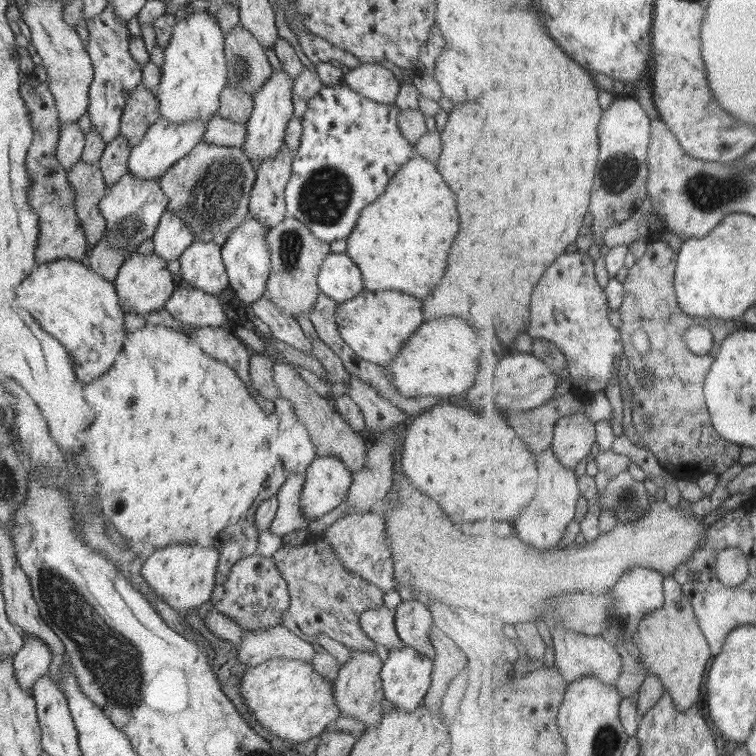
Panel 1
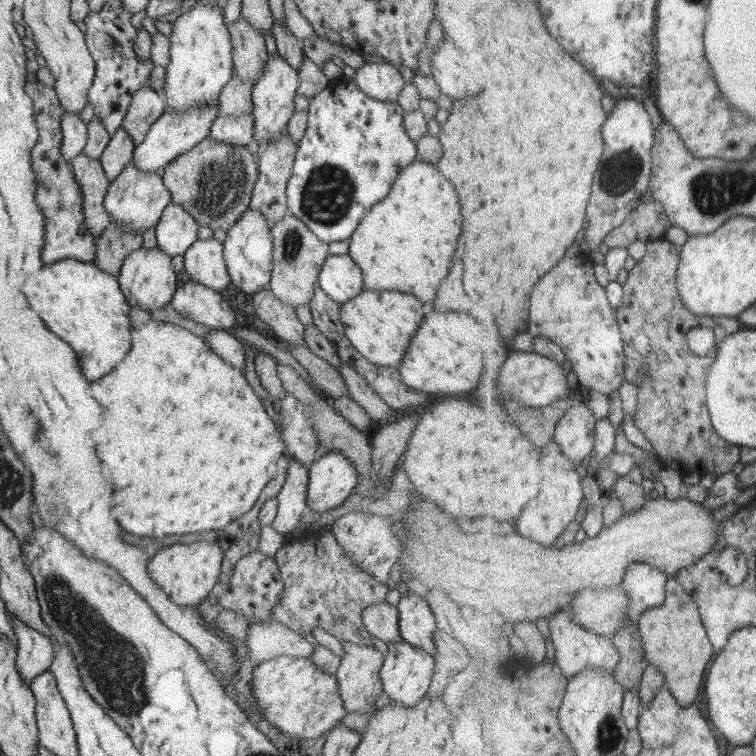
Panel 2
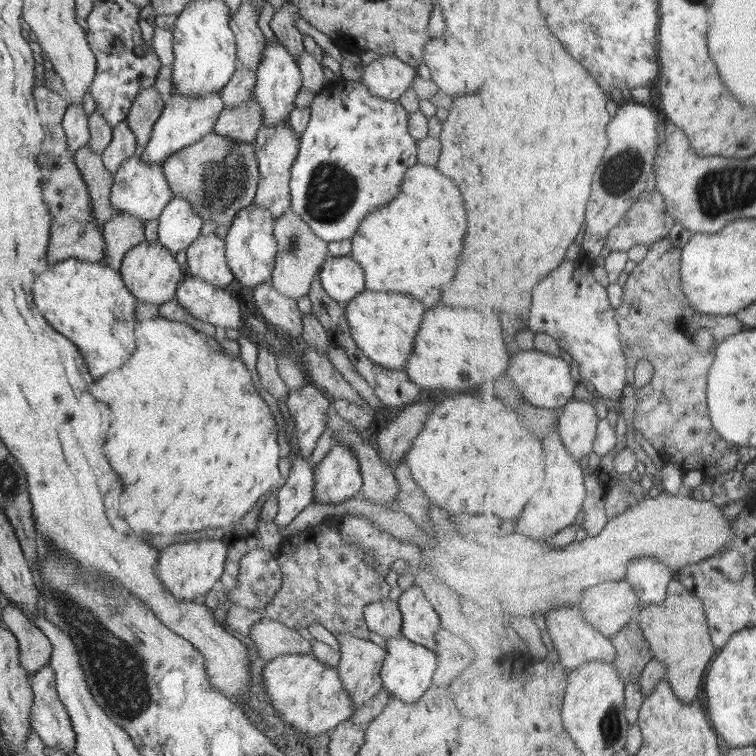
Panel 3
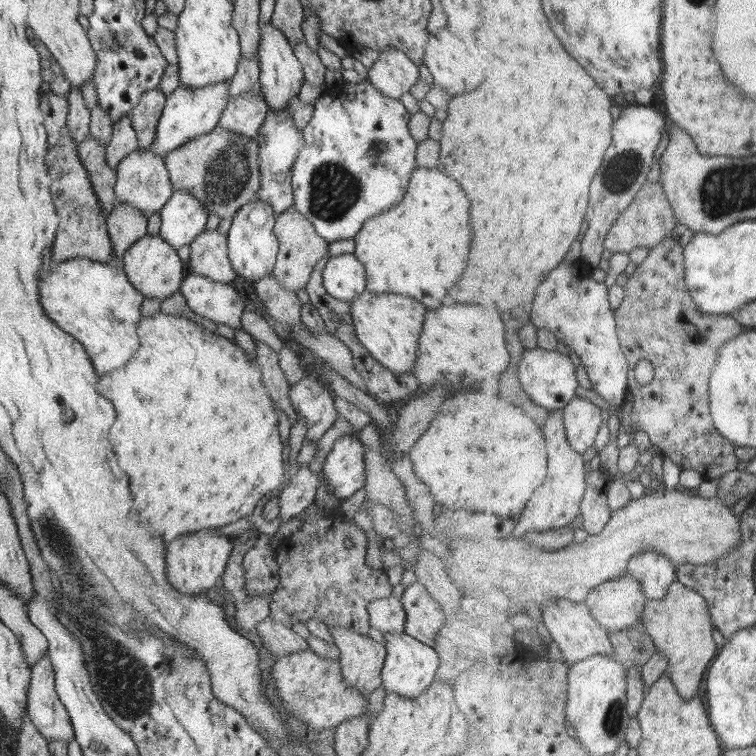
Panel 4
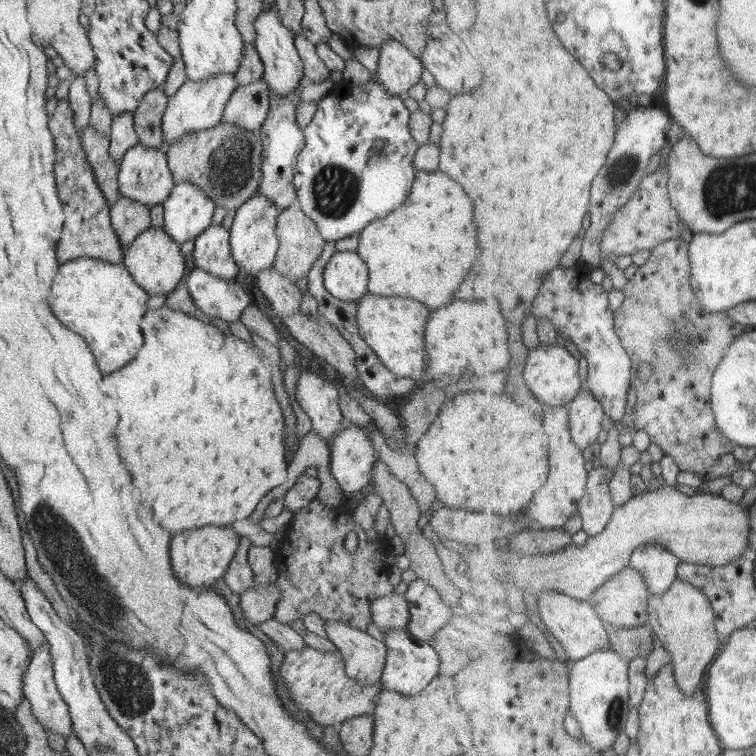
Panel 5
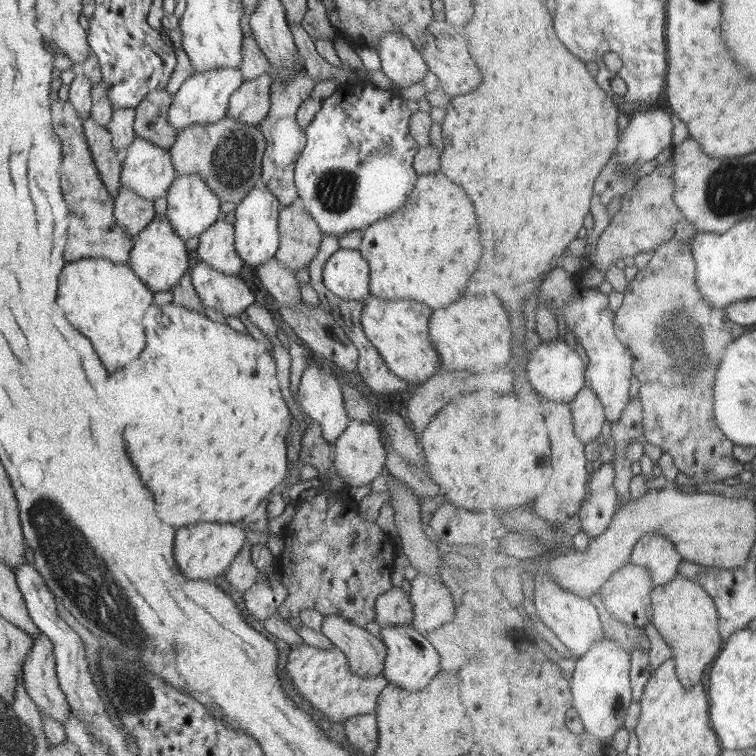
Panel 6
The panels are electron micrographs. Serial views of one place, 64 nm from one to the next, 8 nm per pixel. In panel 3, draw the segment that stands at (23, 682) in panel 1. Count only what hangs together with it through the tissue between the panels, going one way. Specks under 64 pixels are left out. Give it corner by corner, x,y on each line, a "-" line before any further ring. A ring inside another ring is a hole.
2,599
4,612
2,619
4,625
14,633
19,644
20,666
24,667
30,677
39,668
50,664
52,658
52,646
49,638
22,614
20,608
16,608
12,602

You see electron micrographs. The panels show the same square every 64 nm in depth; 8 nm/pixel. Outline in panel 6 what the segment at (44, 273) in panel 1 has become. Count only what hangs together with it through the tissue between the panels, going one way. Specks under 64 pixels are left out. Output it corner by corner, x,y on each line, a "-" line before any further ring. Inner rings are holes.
96,257
66,263
58,276
58,298
64,316
96,348
108,372
116,372
136,360
147,343
143,318
153,303
154,293
128,264

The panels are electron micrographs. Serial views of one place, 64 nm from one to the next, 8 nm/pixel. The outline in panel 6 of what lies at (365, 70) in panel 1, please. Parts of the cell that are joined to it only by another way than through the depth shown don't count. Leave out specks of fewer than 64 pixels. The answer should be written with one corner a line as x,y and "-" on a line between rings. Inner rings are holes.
385,32
376,46
381,58
381,70
390,78
393,83
393,90
400,90
412,86
414,83
422,82
425,74
429,71
429,66
424,63
422,48
417,49
415,44
402,33

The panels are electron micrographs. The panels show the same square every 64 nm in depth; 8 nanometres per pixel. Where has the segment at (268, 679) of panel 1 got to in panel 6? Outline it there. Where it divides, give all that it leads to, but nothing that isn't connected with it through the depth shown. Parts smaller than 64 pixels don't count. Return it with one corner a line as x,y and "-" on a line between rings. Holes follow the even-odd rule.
304,642
292,648
284,674
292,680
296,692
304,700
310,702
312,708
328,716
331,722
345,721
356,715
375,713
378,697
389,683
383,674
373,677
361,677
354,674
350,670
344,652
334,644
332,648
326,650

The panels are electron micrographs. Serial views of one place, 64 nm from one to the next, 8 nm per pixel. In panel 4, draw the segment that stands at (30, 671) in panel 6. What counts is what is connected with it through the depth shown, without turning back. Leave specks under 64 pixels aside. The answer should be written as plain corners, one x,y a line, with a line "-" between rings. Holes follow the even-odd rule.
48,656
31,666
27,688
27,714
48,742
69,743
75,733
68,711
55,689
55,672

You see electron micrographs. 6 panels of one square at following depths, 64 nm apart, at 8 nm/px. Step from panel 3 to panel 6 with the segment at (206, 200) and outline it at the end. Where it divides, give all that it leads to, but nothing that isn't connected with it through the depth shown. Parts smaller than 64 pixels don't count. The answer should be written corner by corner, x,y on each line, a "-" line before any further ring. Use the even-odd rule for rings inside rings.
227,115
218,122
196,123
180,130
169,151
176,176
198,174
211,191
220,197
222,203
238,204
252,187
261,184
265,149
266,140
259,128
248,126

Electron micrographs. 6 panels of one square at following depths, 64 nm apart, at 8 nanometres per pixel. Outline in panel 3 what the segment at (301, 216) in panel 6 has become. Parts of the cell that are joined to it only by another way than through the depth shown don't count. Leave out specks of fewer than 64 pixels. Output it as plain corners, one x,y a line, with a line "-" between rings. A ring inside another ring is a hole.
292,210
286,211
275,219
273,236
277,242
278,253
274,270
271,272
271,283
279,293
296,300
308,295
312,281
329,256
327,243
318,238
310,225

